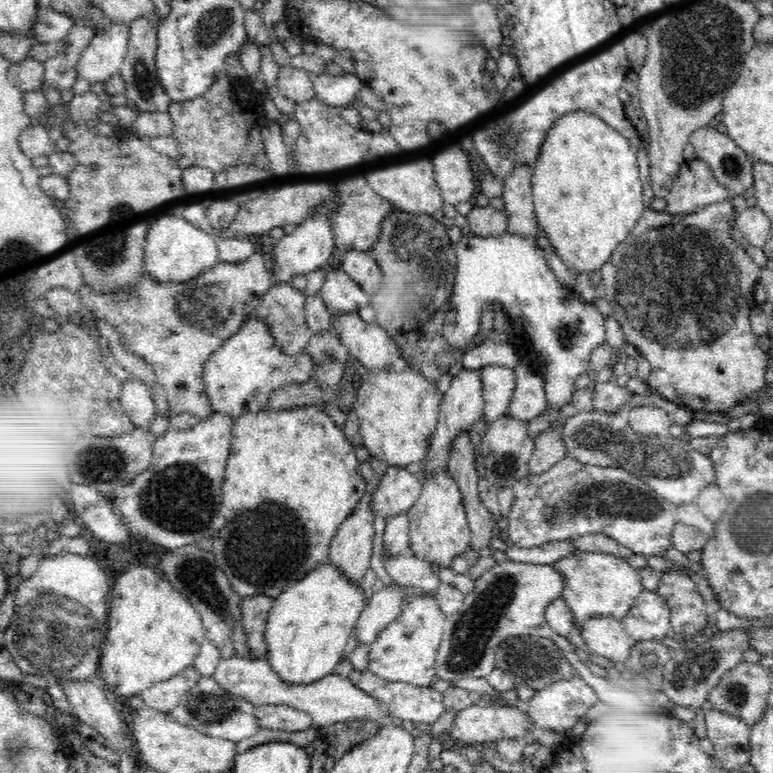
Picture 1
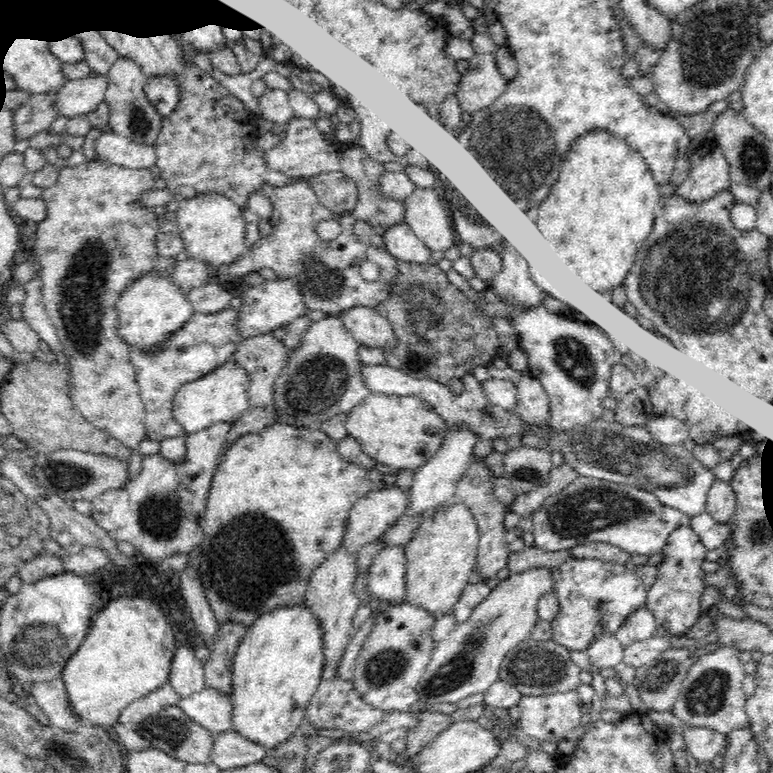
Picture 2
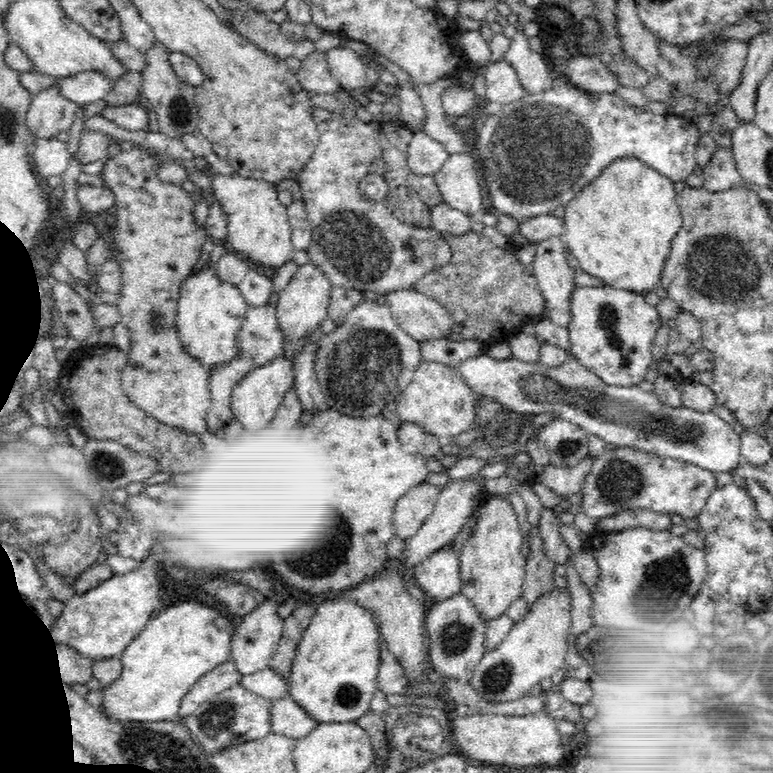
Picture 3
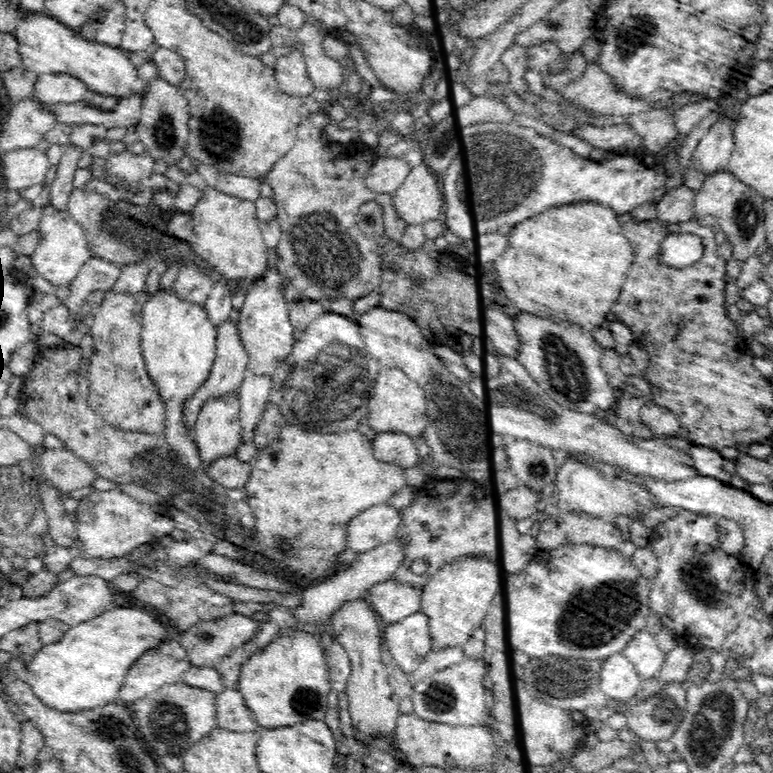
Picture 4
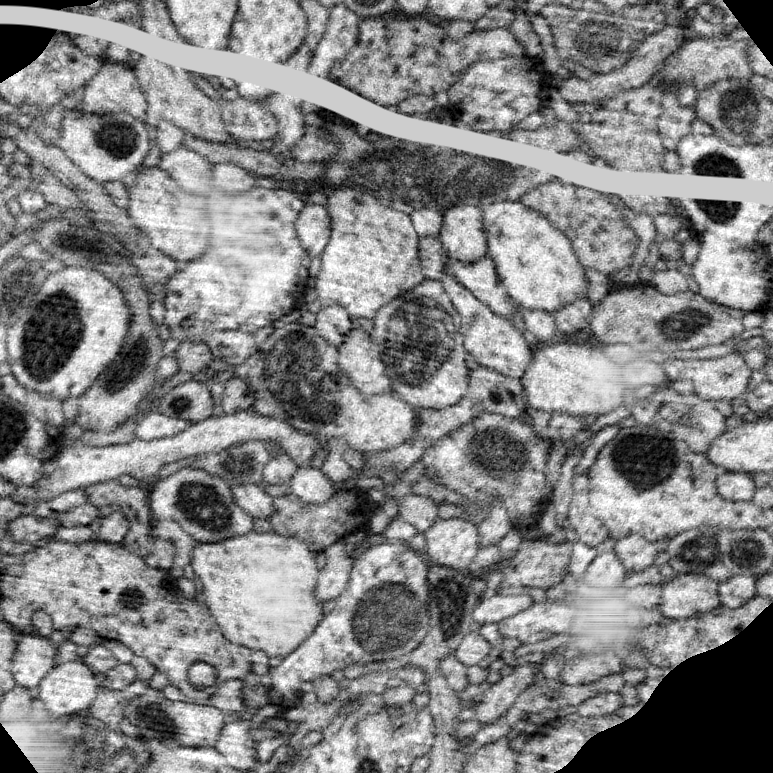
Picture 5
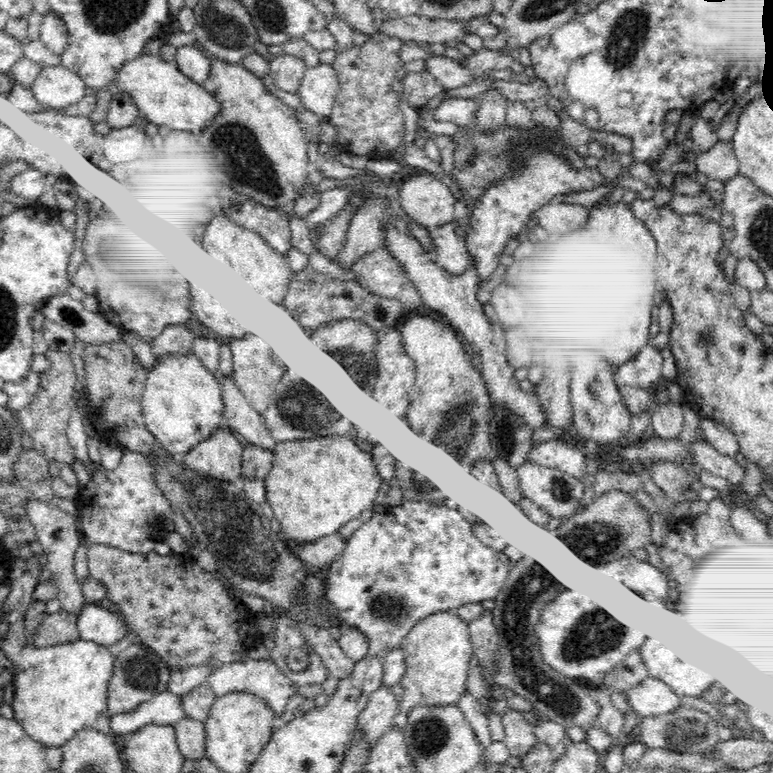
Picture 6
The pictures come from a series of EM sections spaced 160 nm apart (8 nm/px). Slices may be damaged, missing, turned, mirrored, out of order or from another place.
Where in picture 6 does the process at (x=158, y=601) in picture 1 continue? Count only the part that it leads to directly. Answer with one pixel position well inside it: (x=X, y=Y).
(x=61, y=688)

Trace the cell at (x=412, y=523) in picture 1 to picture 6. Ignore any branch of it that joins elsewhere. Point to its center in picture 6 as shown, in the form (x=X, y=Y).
(x=438, y=647)

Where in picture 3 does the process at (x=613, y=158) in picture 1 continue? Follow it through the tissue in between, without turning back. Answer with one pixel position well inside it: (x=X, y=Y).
(x=621, y=227)

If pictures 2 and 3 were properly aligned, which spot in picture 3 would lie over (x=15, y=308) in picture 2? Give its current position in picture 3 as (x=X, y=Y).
(x=84, y=294)

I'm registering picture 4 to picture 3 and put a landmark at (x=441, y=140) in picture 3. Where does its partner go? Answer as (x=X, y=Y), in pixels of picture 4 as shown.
(x=412, y=150)

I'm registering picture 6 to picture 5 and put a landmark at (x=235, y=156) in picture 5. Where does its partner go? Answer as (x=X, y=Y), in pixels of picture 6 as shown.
(x=344, y=653)

